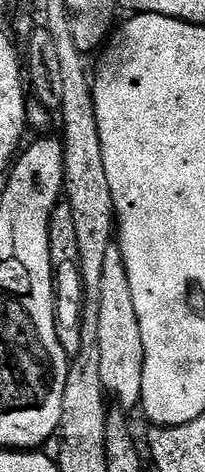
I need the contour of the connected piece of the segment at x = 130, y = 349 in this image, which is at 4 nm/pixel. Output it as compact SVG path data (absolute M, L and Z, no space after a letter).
M111 245L105 255L105 269L101 279L101 324L97 328L101 352L101 384L120 407L138 407L143 401L145 376L145 344L141 344L141 324L137 322L137 307L133 304L133 288L129 286L129 272L123 263L118 245Z

